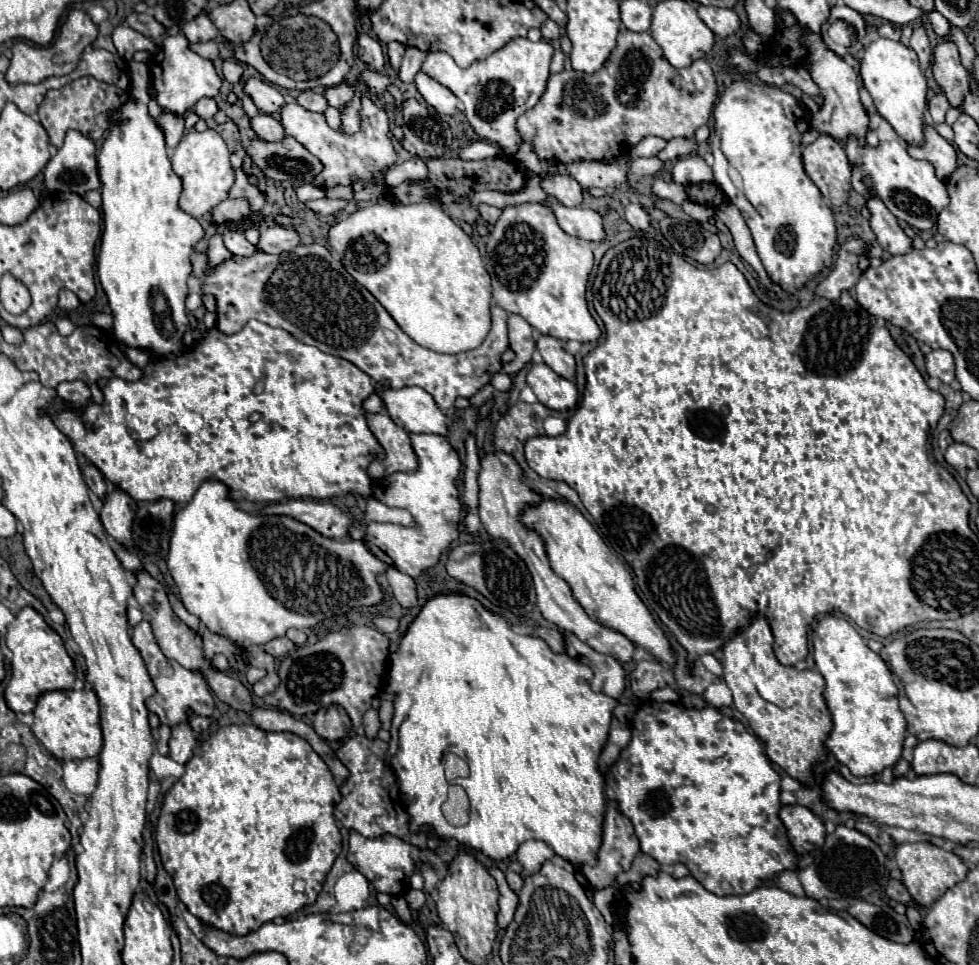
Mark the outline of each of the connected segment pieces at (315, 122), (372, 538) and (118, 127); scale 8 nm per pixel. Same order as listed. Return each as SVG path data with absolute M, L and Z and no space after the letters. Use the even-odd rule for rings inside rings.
M369 97L363 101L363 113L361 113L361 131L355 135L341 135L339 131L333 131L325 117L321 113L313 113L303 109L297 103L287 103L281 109L281 123L287 135L295 137L307 151L311 151L319 161L323 163L323 171L317 175L317 187L329 189L335 185L349 185L353 179L373 179L377 173L385 171L389 165L395 163L397 153L393 151L393 145L387 137L389 131L389 119L383 109L373 105Z
M411 435L411 445L417 455L419 467L411 473L397 473L373 483L373 495L387 507L401 507L413 513L419 529L409 529L393 523L371 523L367 527L365 545L379 555L381 561L389 561L401 573L417 577L421 571L433 567L441 553L459 539L459 525L463 521L463 501L455 485L461 461L451 443L443 435Z
M135 63L131 67L131 93L127 101L109 111L109 135L103 141L97 165L99 165L99 179L101 179L101 193L103 193L103 237L101 249L97 257L97 273L99 281L107 293L109 307L113 311L113 331L121 343L127 347L151 349L163 357L175 357L183 351L181 339L183 333L189 329L187 311L185 311L185 297L187 297L187 279L191 275L191 251L199 239L203 239L205 231L201 223L179 211L177 199L181 193L181 179L175 175L171 161L165 149L165 135L155 119L149 115L149 101L151 101L151 75L145 63ZM159 289L167 297L167 313L155 313L151 303L151 291Z

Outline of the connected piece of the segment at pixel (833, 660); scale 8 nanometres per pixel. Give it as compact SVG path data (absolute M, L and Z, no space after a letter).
M826 615L817 623L813 631L813 651L815 651L813 653L815 665L825 677L825 687L827 687L825 699L833 717L833 731L825 741L827 749L837 757L839 763L847 765L853 775L871 777L881 773L885 767L893 767L901 759L907 723L899 709L899 699L897 699L899 689L893 681L889 667L883 663L883 659L879 659L877 653L873 653L867 647L867 643L851 623L835 615Z

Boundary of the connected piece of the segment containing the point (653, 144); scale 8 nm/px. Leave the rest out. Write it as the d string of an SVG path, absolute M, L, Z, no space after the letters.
M645 137L643 141L639 141L639 143L631 149L631 155L633 155L633 157L655 157L665 145L667 145L665 139Z

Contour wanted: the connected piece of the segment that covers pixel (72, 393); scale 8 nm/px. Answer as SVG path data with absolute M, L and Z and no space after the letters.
M71 381L71 383L61 383L57 387L57 393L61 399L81 407L81 405L87 405L91 401L91 391L87 387L87 383L83 381Z

